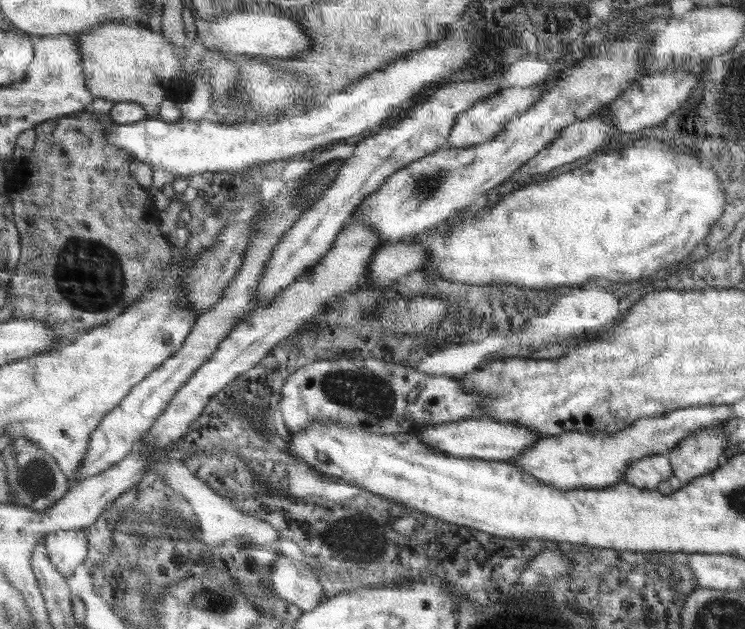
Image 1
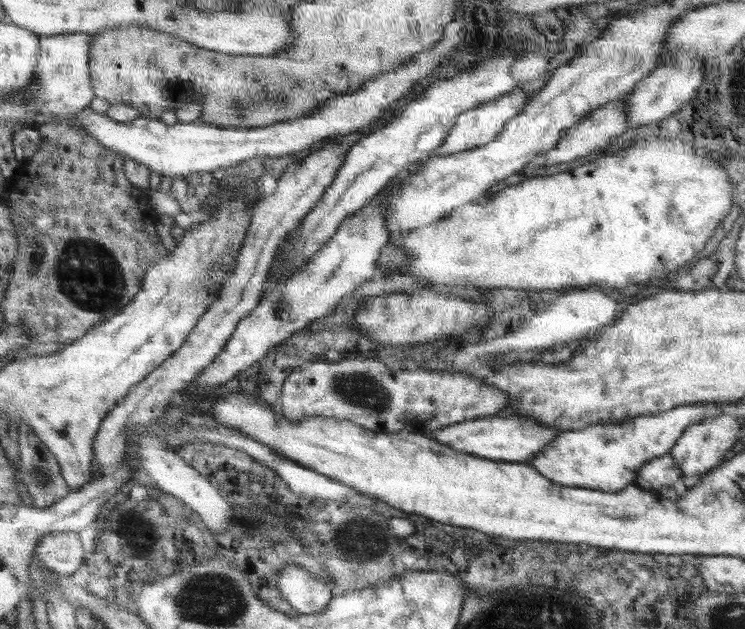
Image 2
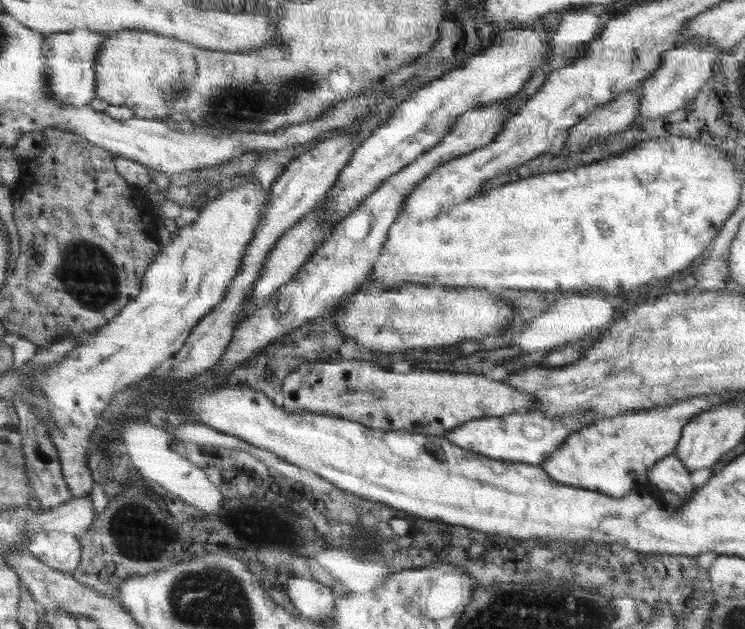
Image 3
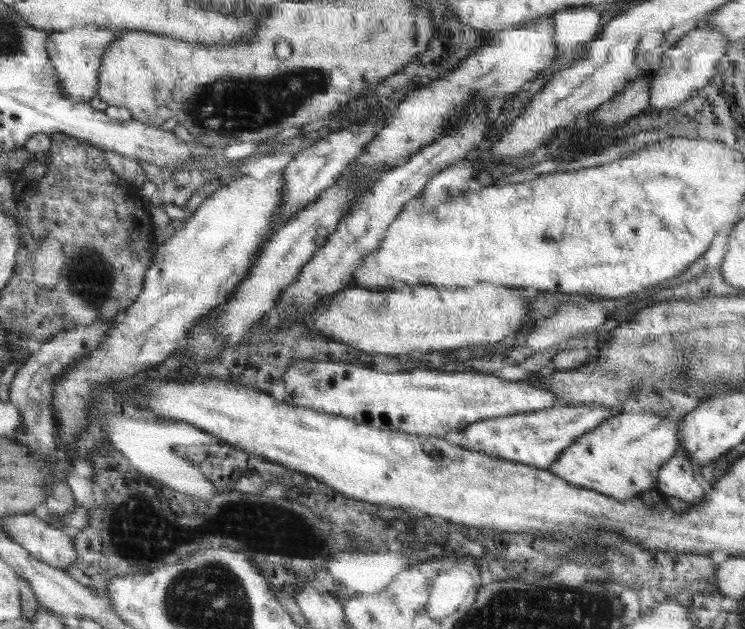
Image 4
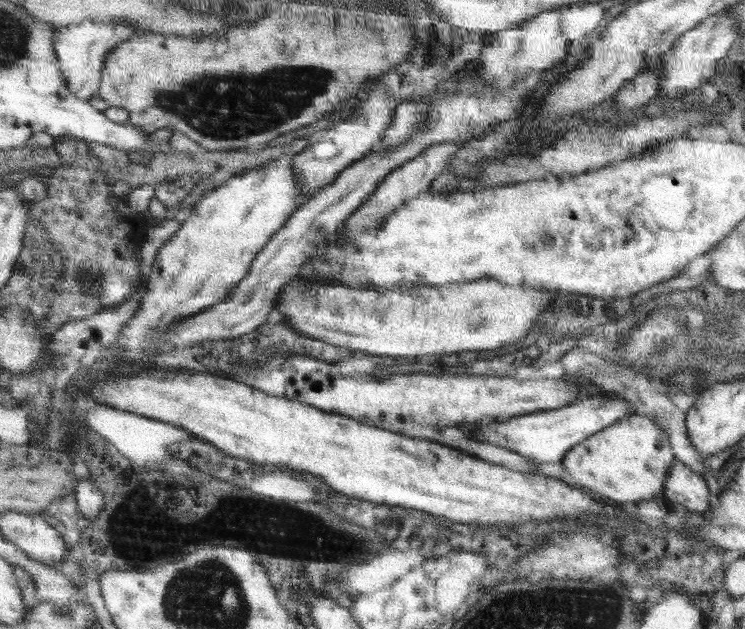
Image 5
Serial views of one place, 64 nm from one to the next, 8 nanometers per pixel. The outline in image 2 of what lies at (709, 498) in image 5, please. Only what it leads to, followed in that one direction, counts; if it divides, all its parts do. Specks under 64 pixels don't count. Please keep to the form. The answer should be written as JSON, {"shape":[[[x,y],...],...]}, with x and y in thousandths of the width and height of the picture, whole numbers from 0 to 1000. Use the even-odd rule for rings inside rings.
{"shape":[[[898,722],[886,725],[883,730],[875,730],[864,738],[856,754],[851,769],[863,779],[886,777],[889,773],[899,773],[899,776],[921,776],[917,774],[915,765],[921,757],[915,757],[913,742],[907,739],[907,733]]]}

